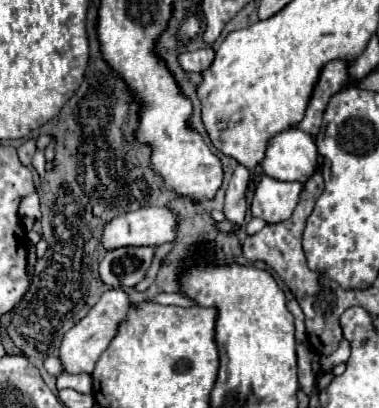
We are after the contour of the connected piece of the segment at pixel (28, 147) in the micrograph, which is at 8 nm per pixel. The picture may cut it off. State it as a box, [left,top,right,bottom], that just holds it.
[17,138,37,166]

